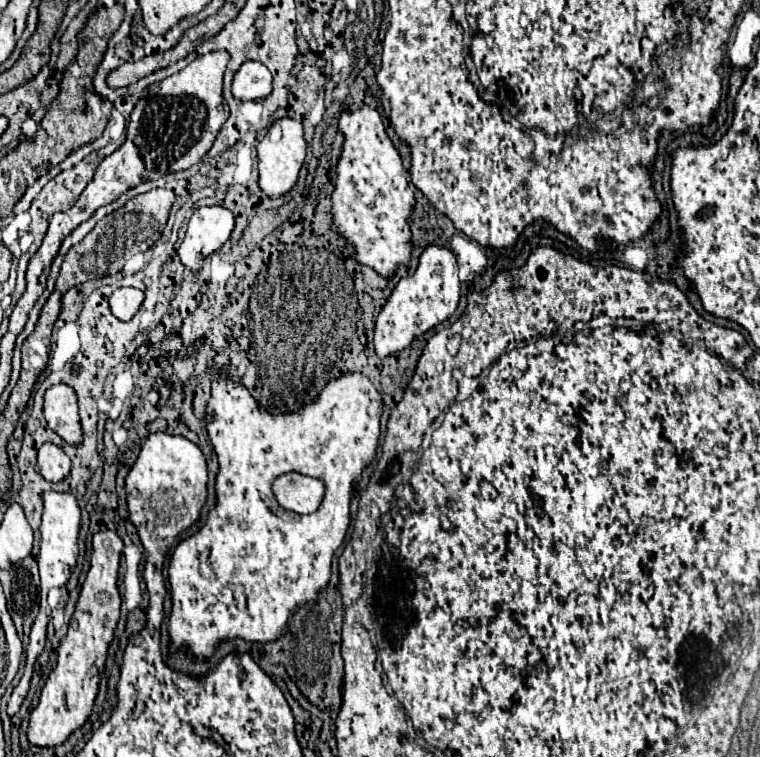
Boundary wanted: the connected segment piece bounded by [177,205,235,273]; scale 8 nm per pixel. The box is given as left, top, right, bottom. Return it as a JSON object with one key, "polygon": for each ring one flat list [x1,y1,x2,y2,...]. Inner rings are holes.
{"polygon":[[201,207,193,213,185,239,177,251,179,261,197,273,203,261,215,253,231,235,235,217,225,207]]}

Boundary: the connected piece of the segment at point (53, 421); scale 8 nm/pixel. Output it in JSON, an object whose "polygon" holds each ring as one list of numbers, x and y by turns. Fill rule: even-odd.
{"polygon":[[53,385,45,393,43,413,47,419,47,425,69,445,81,443,81,423,77,413,77,395,67,385]]}

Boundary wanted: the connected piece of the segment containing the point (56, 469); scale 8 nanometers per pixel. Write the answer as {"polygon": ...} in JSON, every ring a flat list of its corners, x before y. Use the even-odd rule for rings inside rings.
{"polygon":[[45,443,39,449,39,471,45,481,59,483,69,475,69,469,71,469,71,459,63,453,61,447]]}

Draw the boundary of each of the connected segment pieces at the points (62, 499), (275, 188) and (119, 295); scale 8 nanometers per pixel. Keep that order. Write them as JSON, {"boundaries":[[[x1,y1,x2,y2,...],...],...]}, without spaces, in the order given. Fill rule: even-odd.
{"boundaries":[[[47,491,43,495,45,509,43,509,43,523,41,523,41,551,39,551,39,573,41,573,41,595,45,597,51,587,65,585,71,577,71,571,77,565,77,537,81,527,81,509,77,497,73,493,57,493]],[[283,117,275,121,263,141,257,145,257,159,259,159,259,187,269,199,277,199,293,189,299,177,299,169,305,161,307,143,303,139,303,125,295,119]],[[121,287,121,289,113,291,113,295,109,299,109,305,111,305,111,311,117,319,129,321,139,311,143,299,145,299,145,293,141,289]]]}

